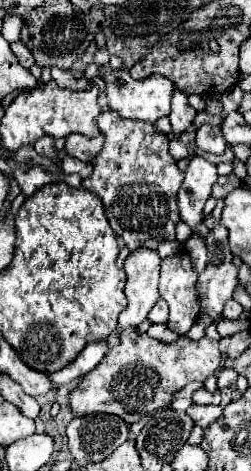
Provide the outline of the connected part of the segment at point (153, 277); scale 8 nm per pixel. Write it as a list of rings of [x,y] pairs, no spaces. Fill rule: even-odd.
[[[138,248],[130,252],[130,256],[124,262],[124,272],[128,276],[126,280],[126,298],[128,306],[120,314],[118,328],[106,338],[108,350],[118,346],[120,334],[128,326],[138,326],[148,318],[148,312],[160,298],[158,294],[158,276],[160,276],[160,256],[156,250]]]

